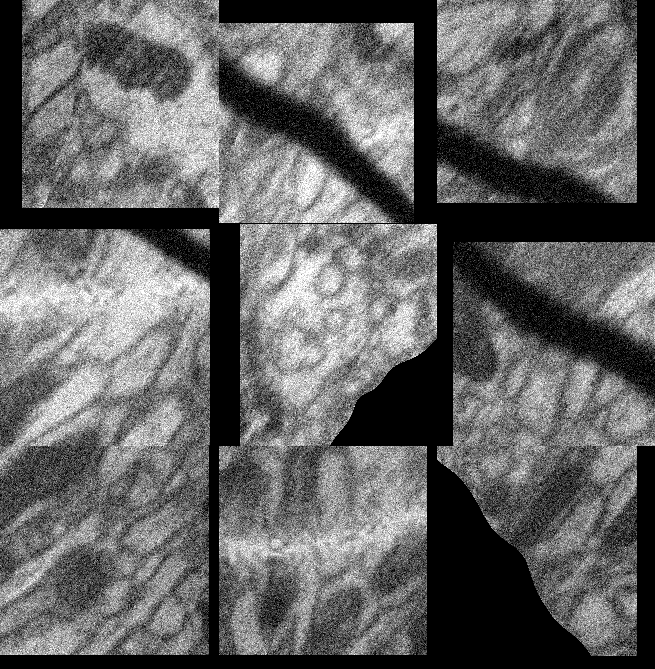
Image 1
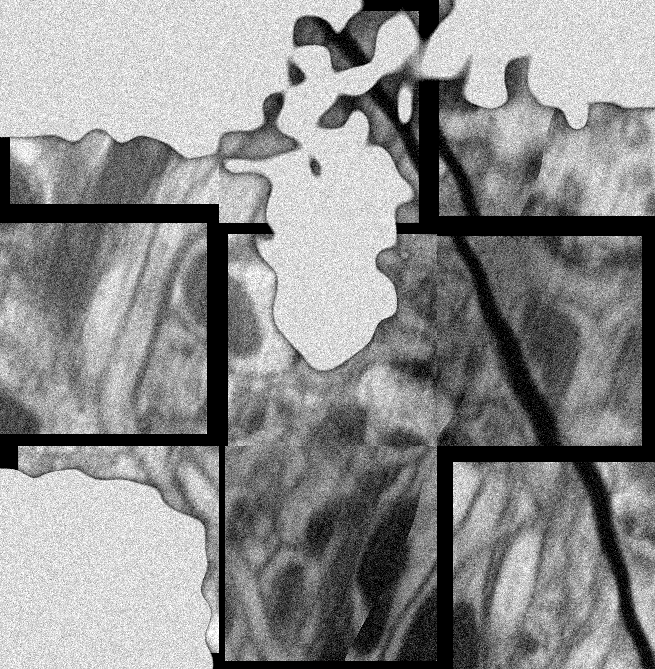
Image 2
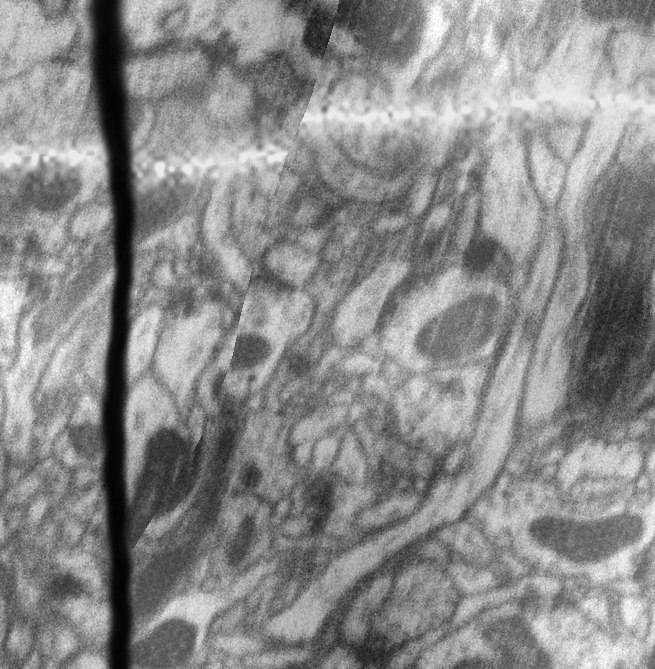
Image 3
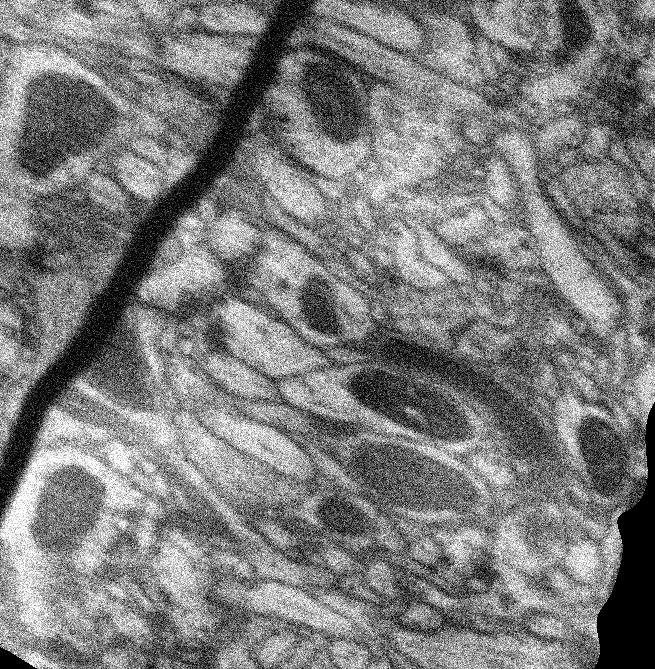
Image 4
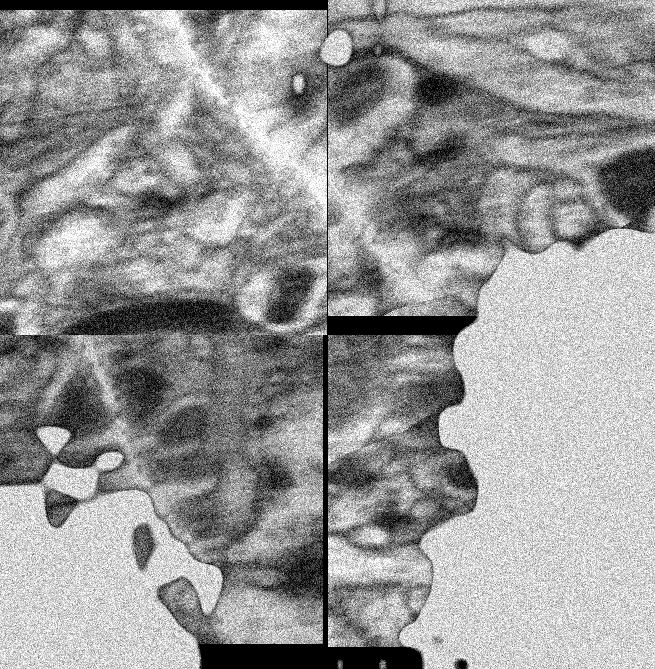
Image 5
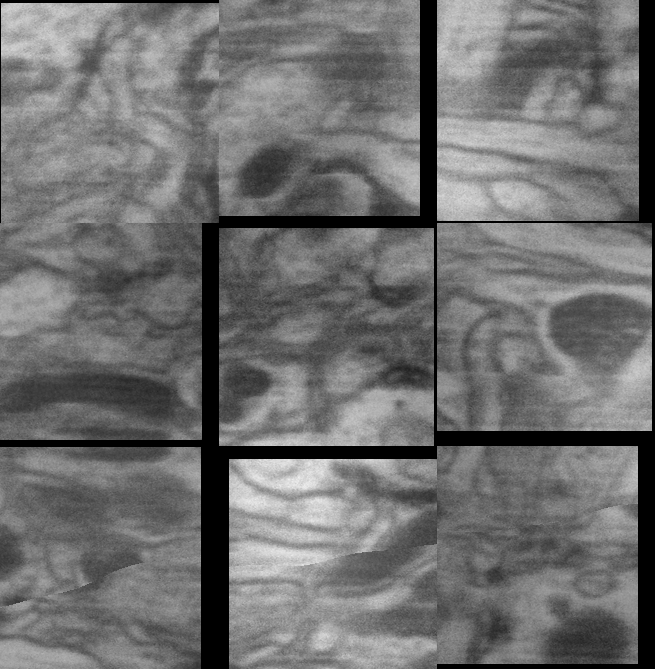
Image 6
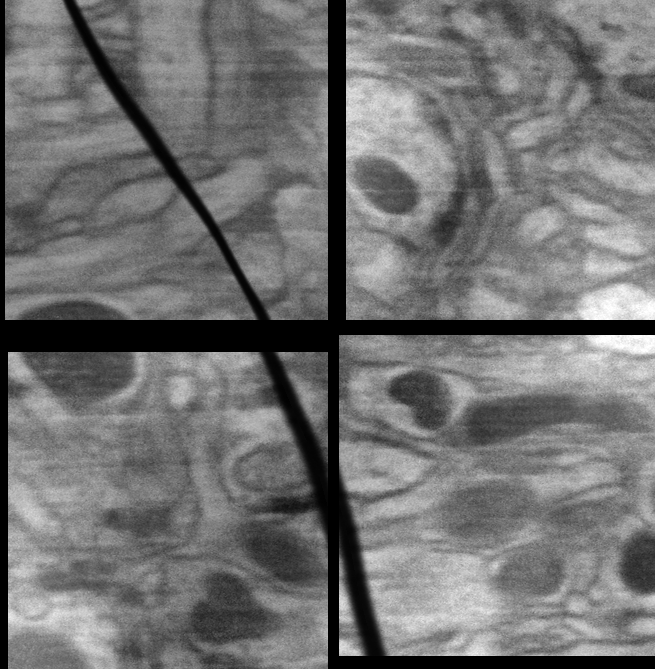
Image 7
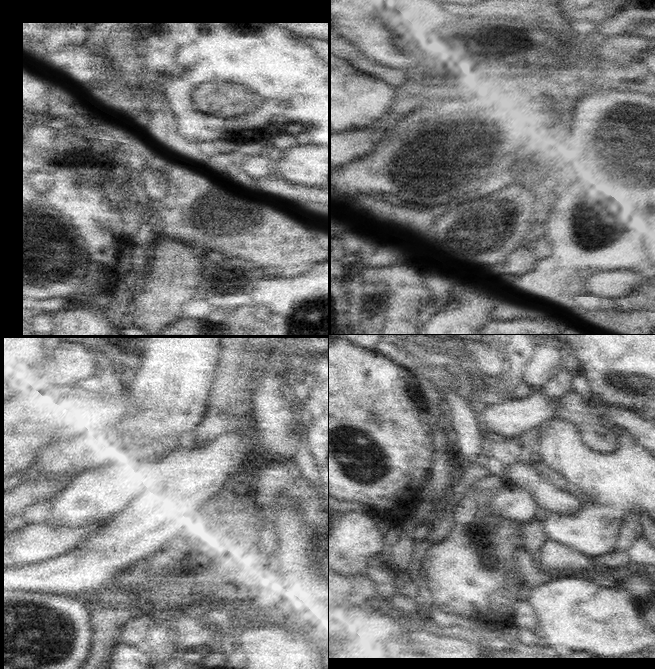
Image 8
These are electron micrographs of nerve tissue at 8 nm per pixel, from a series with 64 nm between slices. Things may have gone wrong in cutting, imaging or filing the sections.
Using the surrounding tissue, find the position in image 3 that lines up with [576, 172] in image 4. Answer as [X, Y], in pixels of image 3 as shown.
[442, 568]

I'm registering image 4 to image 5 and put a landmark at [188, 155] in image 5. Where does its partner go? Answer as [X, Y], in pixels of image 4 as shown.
[472, 208]

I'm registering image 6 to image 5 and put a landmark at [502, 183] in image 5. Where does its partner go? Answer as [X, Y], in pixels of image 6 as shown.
[455, 309]

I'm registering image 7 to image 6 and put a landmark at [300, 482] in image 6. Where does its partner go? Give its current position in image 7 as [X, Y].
[365, 483]

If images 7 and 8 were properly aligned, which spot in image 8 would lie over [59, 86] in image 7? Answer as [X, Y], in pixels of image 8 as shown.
[32, 350]

